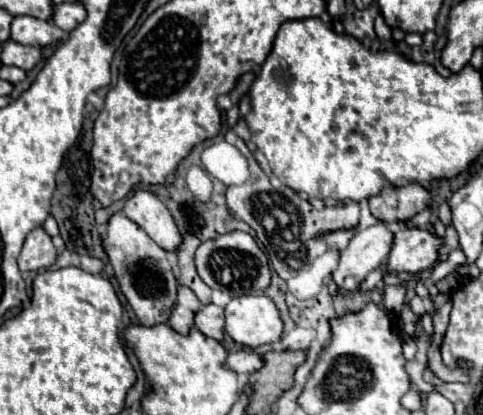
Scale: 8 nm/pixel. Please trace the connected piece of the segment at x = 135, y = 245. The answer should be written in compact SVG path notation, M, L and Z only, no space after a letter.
M115 212L109 218L107 236L103 238L103 248L105 254L109 256L109 264L115 270L119 288L125 294L131 308L135 310L139 322L145 326L167 322L175 306L177 286L179 286L179 280L171 270L167 252L159 244L155 244L141 226L137 226L121 212Z

